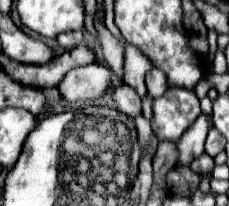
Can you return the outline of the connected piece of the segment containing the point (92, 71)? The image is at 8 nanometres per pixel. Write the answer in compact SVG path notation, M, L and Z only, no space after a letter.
M90 63L84 67L76 67L74 71L68 71L66 77L60 81L58 89L64 99L68 101L96 101L110 89L110 69Z

